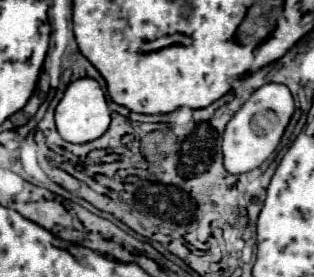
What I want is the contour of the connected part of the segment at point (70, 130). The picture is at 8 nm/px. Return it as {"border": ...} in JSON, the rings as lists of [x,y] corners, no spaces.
{"border":[[[84,77],[70,83],[62,101],[56,107],[56,127],[62,139],[66,139],[68,143],[88,143],[102,137],[108,125],[110,125],[110,109],[98,81]]]}

